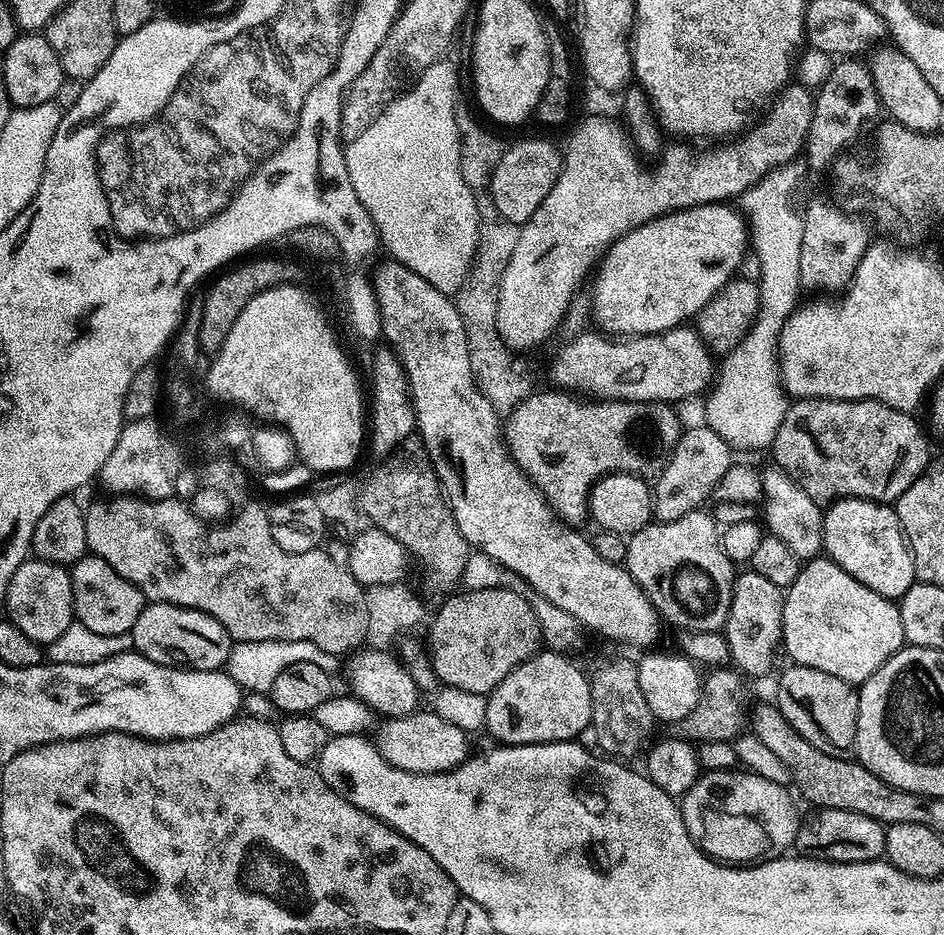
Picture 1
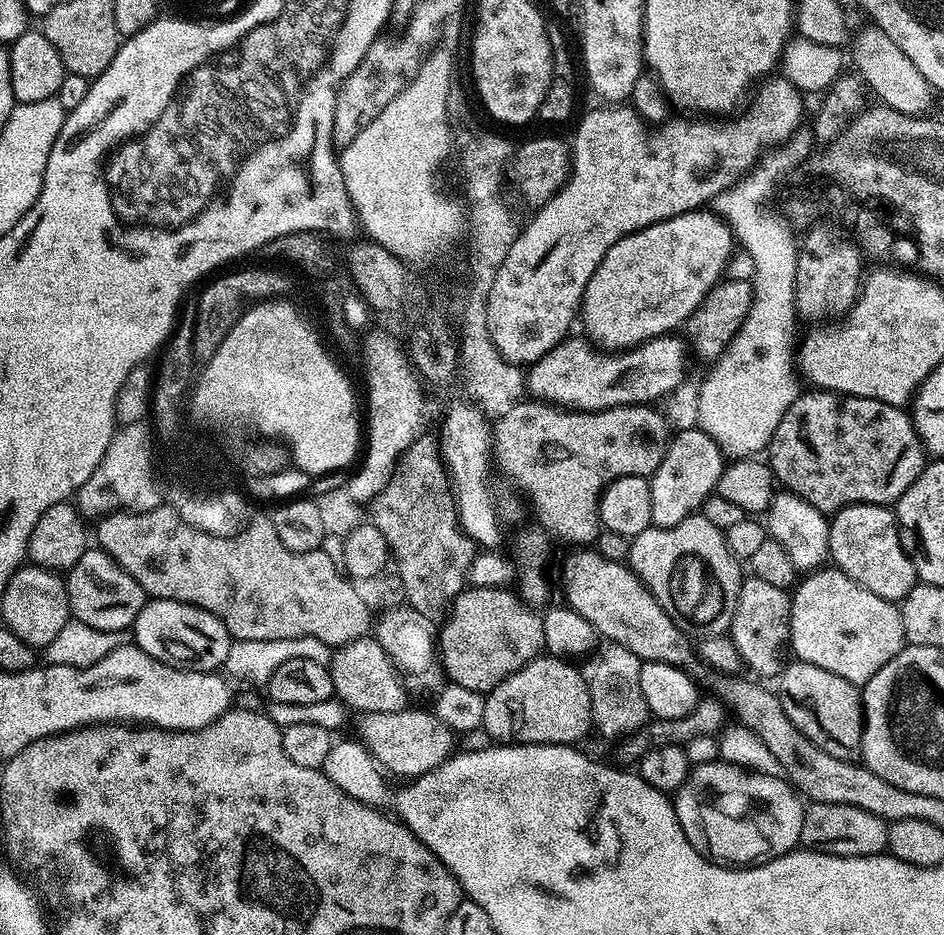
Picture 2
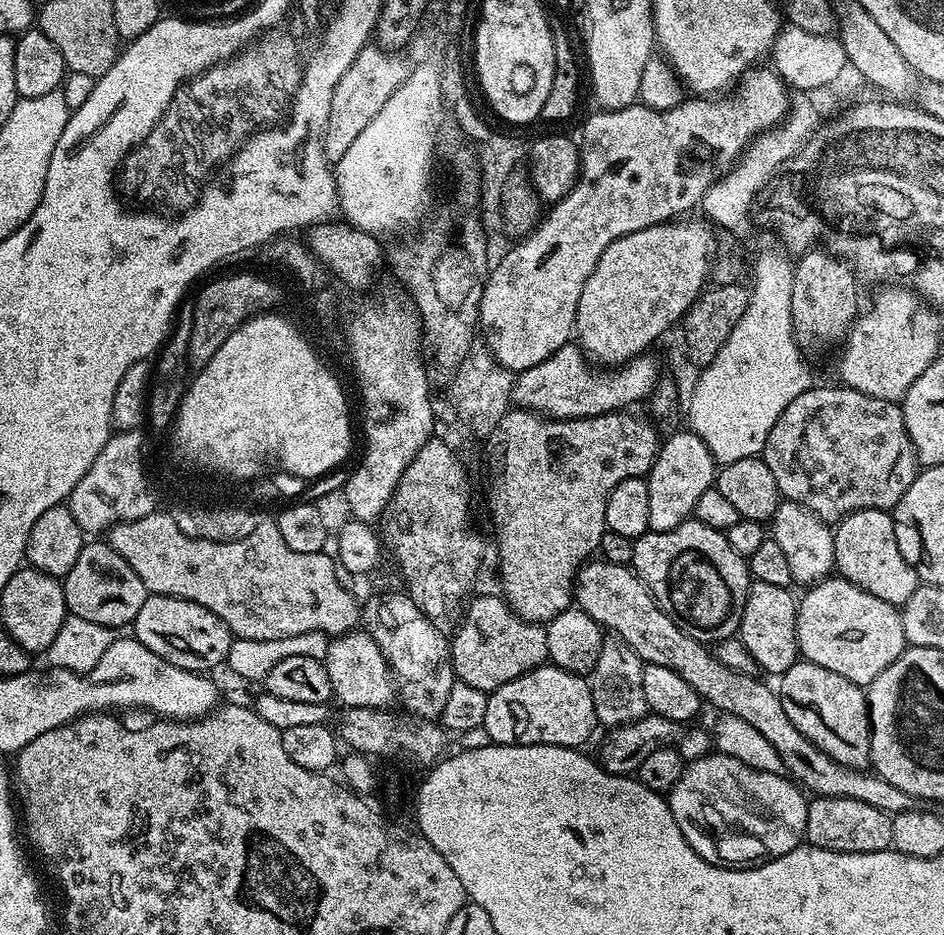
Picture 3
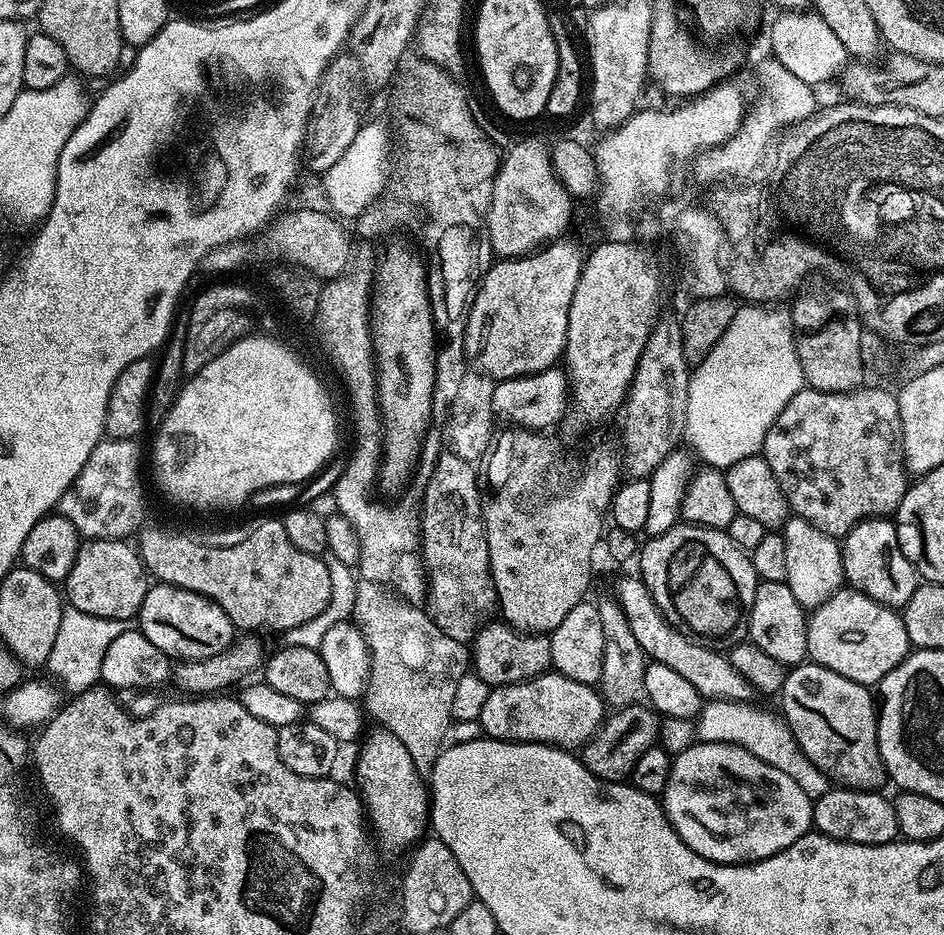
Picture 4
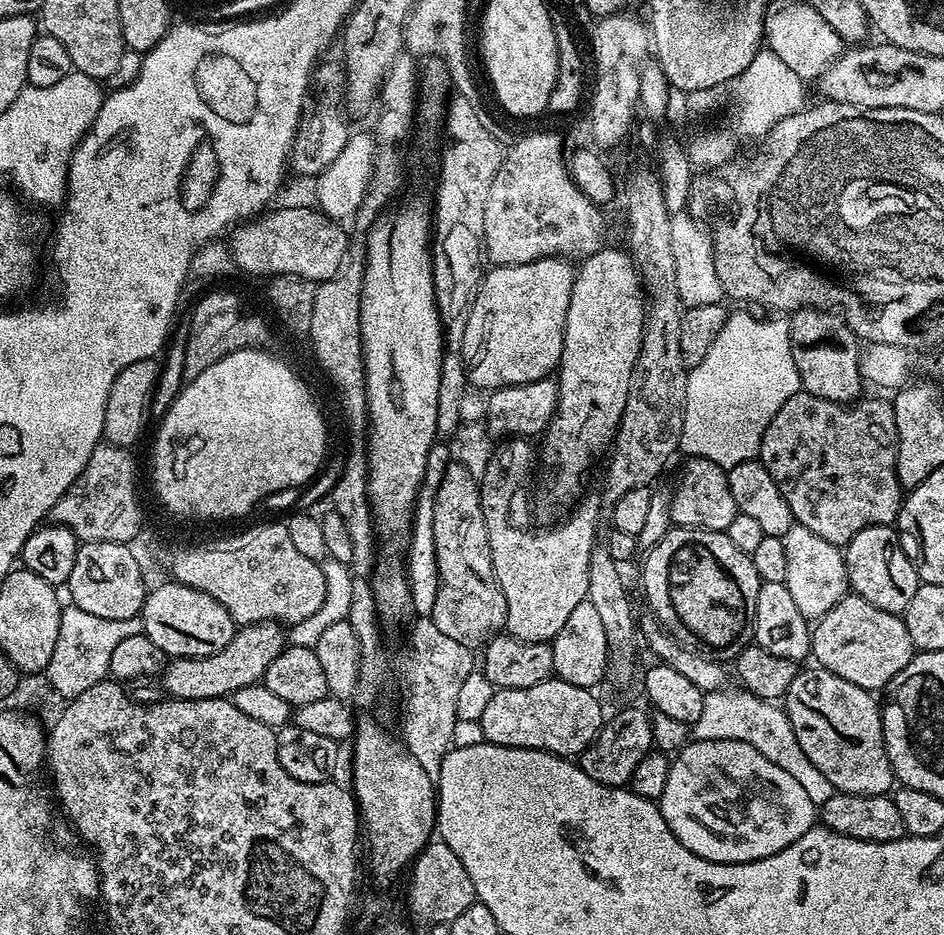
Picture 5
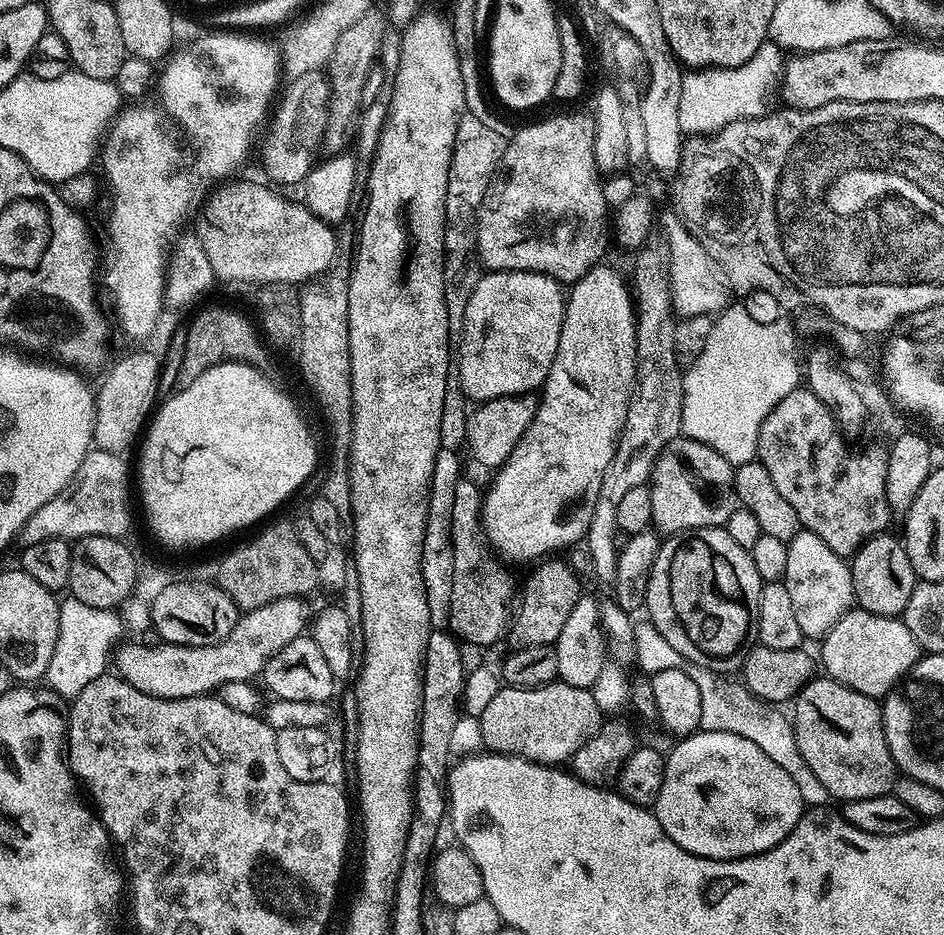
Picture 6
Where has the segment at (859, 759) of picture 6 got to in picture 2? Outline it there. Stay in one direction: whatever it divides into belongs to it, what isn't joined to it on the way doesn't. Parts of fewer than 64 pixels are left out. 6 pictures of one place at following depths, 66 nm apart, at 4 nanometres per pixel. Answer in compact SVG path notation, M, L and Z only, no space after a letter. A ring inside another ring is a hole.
M793 659L791 663L783 665L778 677L778 683L780 683L778 695L782 702L782 710L786 710L790 722L794 722L794 726L798 726L802 735L810 738L810 742L814 742L814 746L826 750L826 754L834 758L852 760L859 753L860 739L864 733L864 705L861 689L855 684L846 682L846 678L838 678L838 674L830 674L830 670L822 670L822 666L814 666L810 662L797 659Z

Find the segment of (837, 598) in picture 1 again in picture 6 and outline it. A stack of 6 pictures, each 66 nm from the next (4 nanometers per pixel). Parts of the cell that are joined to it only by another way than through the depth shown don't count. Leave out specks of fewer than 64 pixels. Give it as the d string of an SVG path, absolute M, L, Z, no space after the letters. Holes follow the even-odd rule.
M859 606L853 607L832 629L822 637L820 644L820 660L831 679L850 690L858 690L858 694L866 694L873 698L883 698L911 672L917 660L921 659L922 649L919 642L910 634L903 619L895 616L879 616Z

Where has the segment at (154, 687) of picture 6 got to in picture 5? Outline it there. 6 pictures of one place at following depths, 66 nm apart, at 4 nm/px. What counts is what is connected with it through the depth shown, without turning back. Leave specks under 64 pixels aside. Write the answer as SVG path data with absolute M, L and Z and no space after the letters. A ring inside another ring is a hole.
M275 620L243 625L222 650L209 656L178 656L169 659L162 669L164 688L178 700L218 700L231 697L242 686L263 681L274 658L286 647L286 628Z

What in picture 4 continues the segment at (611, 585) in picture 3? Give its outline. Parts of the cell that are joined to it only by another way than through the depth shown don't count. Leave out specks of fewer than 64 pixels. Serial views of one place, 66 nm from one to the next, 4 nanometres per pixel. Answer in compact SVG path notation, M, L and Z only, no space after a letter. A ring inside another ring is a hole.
M635 575L632 576L624 576L617 582L614 600L620 605L626 616L626 622L630 624L630 630L634 632L634 638L638 638L649 661L670 666L670 670L686 678L686 682L690 682L690 686L694 686L694 690L698 690L698 694L705 701L751 701L753 699L751 696L754 696L752 684L746 682L746 678L742 678L738 670L734 670L727 655L723 651L692 643L678 629L670 626L670 622L664 619L660 608L653 602L644 581Z

